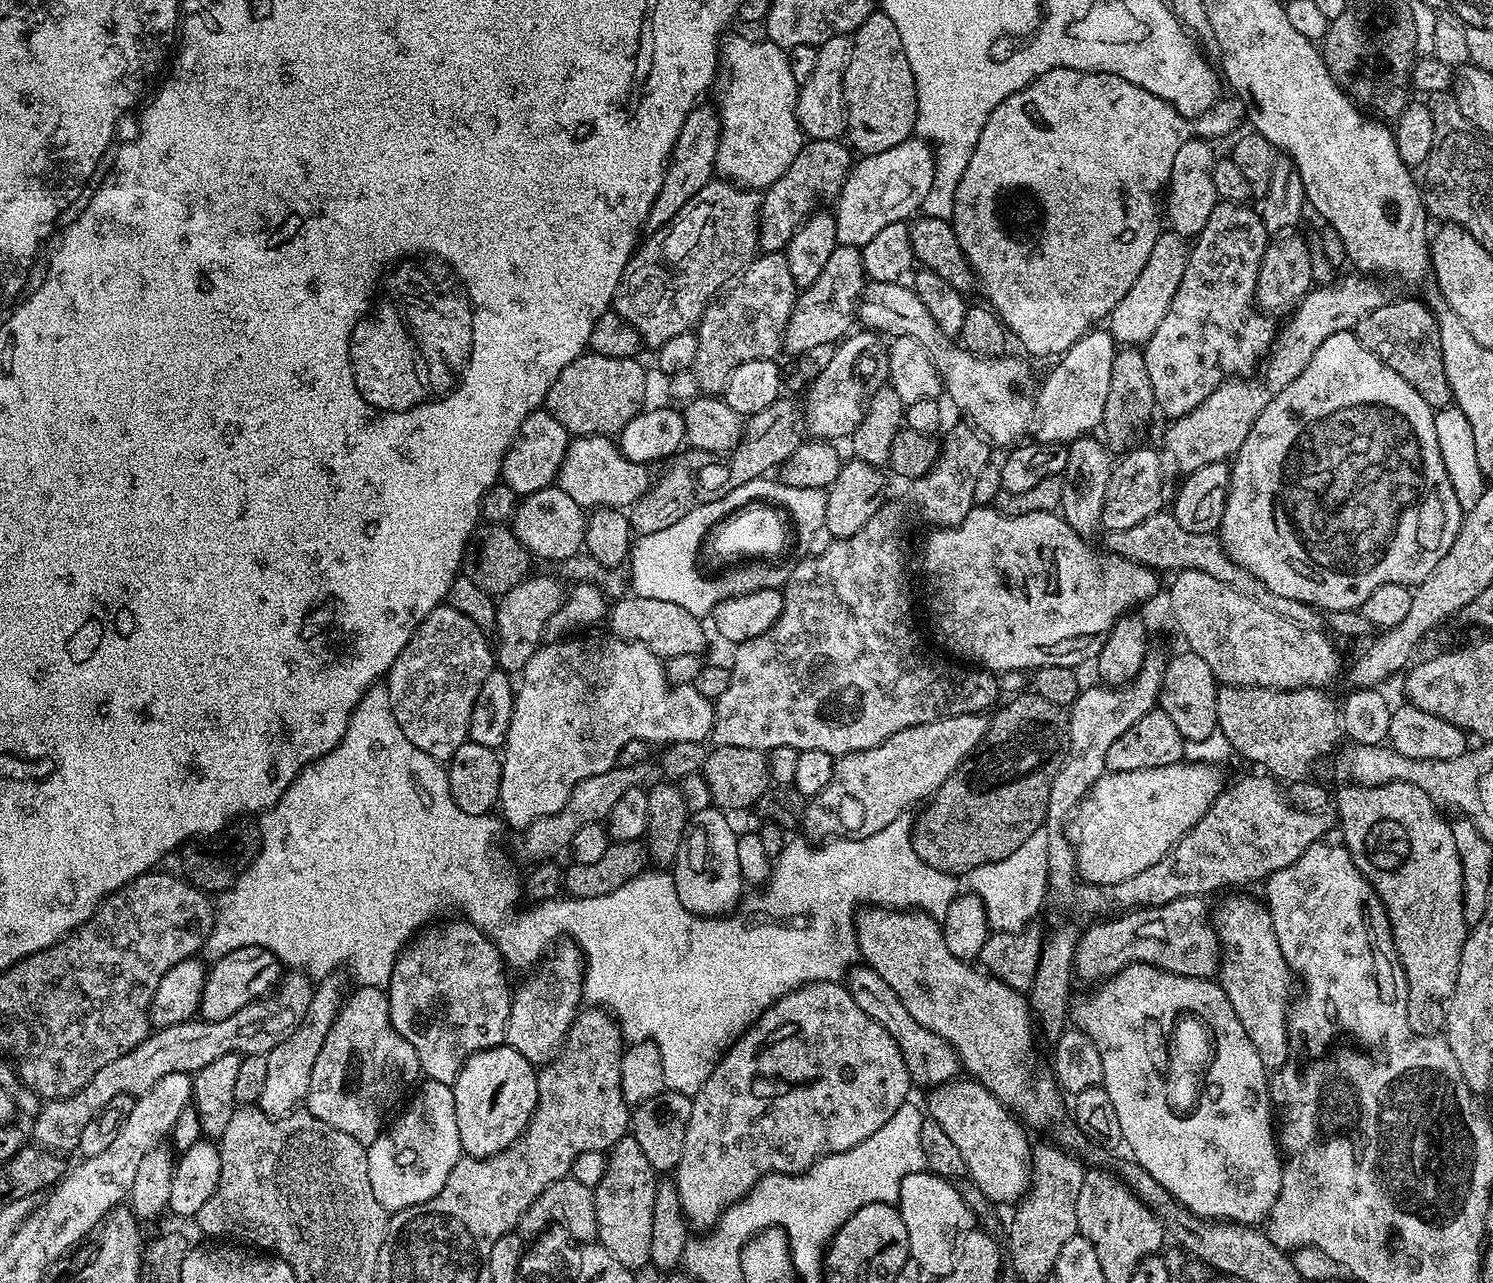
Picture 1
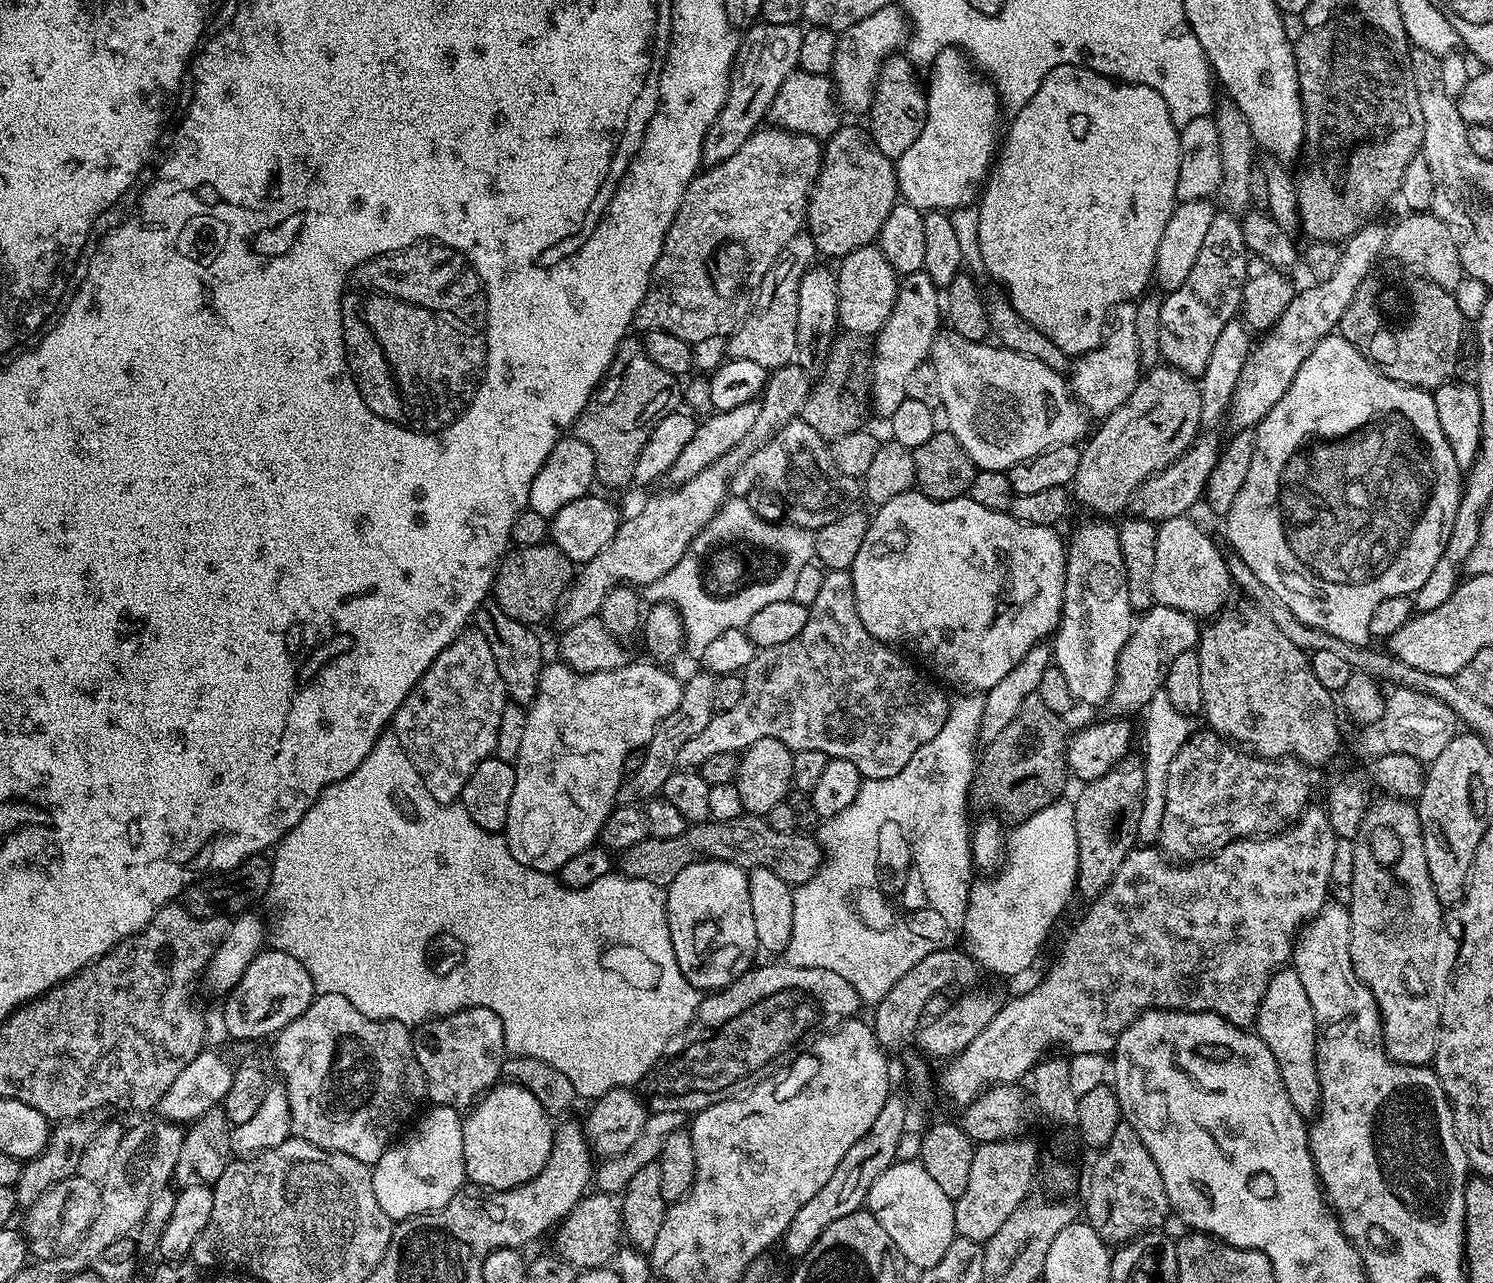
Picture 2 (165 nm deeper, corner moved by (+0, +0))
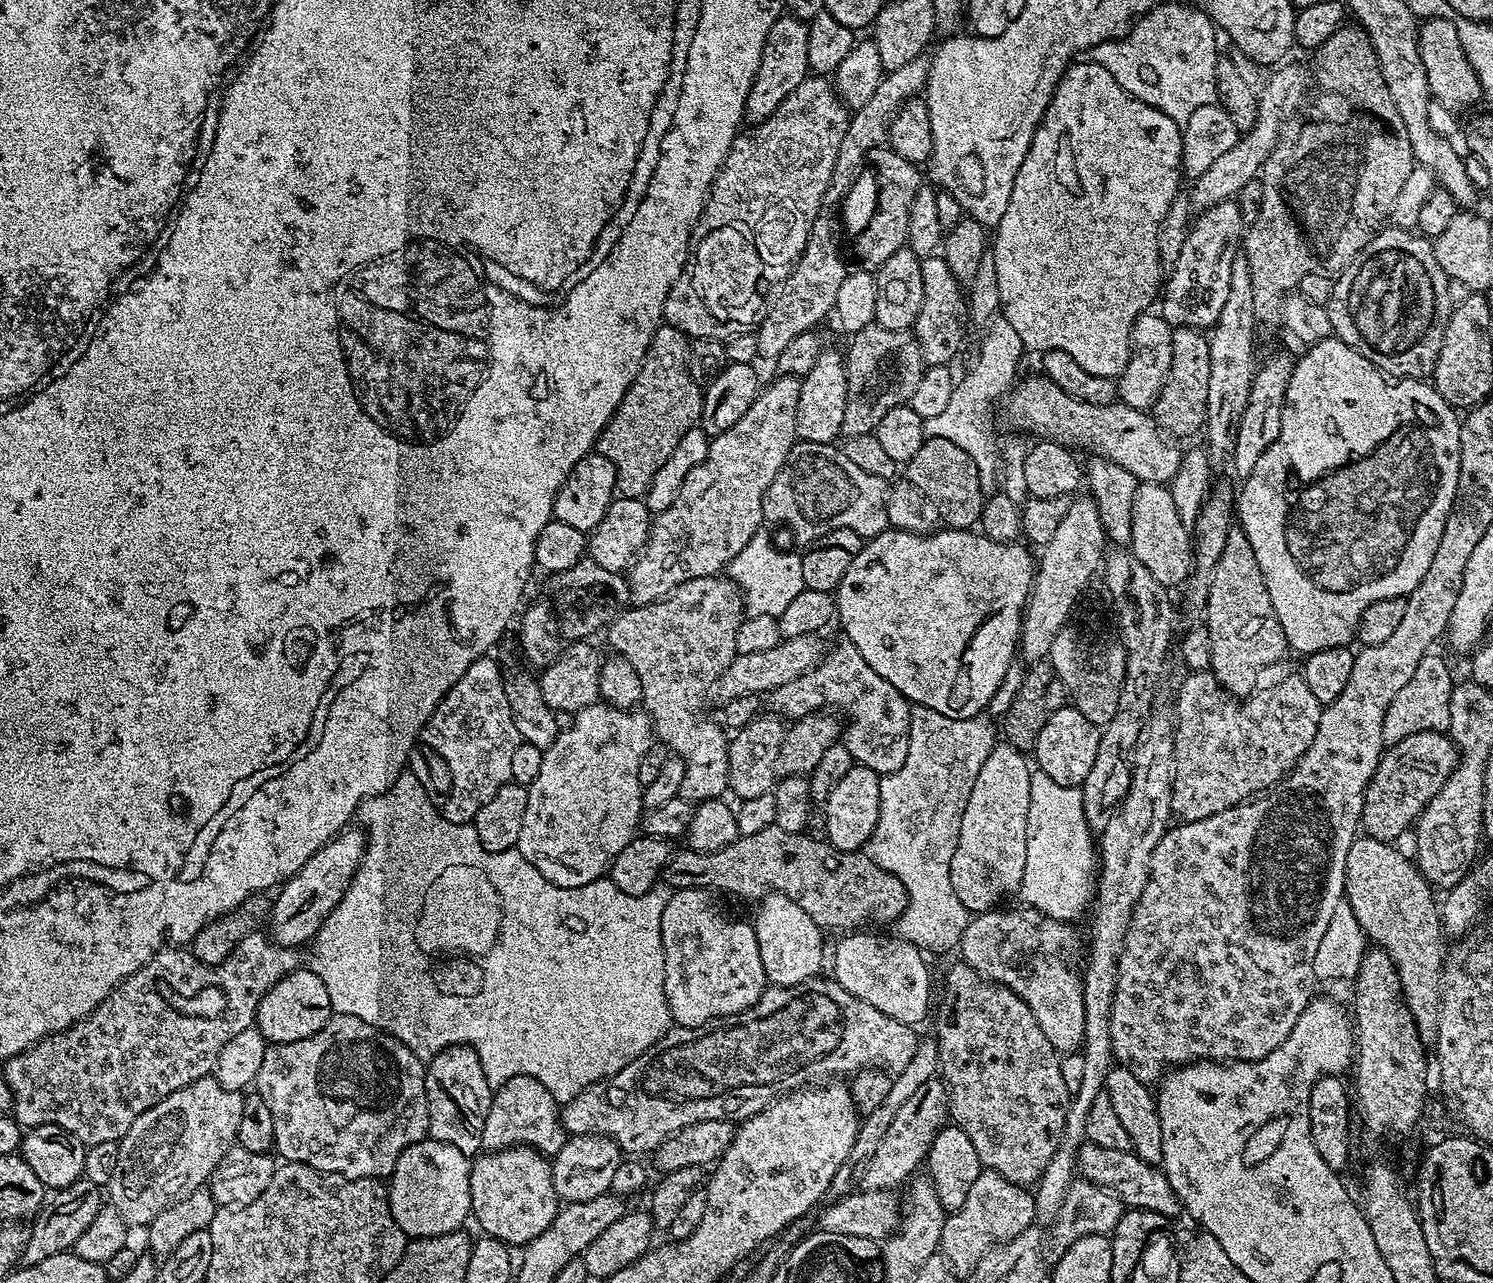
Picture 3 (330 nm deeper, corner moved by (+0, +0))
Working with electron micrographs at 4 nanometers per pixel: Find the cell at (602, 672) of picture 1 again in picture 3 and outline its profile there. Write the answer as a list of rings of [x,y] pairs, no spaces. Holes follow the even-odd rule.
[[[597,702],[586,706],[581,712],[575,713],[571,717],[572,725],[565,727],[556,735],[556,741],[549,748],[544,749],[542,758],[542,770],[538,778],[534,778],[532,784],[527,785],[528,797],[526,798],[526,818],[522,818],[522,830],[518,834],[516,851],[542,874],[552,884],[557,884],[563,888],[581,888],[590,882],[601,879],[611,869],[614,858],[629,844],[638,834],[638,829],[642,824],[642,813],[645,811],[644,797],[642,795],[642,785],[638,782],[638,762],[642,762],[642,754],[654,742],[654,725],[647,712],[643,710],[629,710],[626,708],[616,708],[612,704]]]

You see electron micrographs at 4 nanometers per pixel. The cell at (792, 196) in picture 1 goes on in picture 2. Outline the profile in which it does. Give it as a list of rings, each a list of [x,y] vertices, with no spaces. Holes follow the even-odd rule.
[[[845,123],[834,135],[827,137],[822,148],[822,163],[816,186],[808,198],[806,217],[806,231],[816,244],[816,251],[821,257],[843,258],[846,254],[873,243],[879,237],[890,210],[897,202],[895,163],[886,154],[882,154],[882,150],[878,150],[867,127],[855,128],[854,125]]]

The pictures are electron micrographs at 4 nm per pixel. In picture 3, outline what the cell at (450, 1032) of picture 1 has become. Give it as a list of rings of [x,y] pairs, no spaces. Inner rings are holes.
[[[452,1044],[449,1048],[443,1048],[438,1055],[427,1061],[424,1081],[428,1099],[428,1136],[433,1140],[446,1142],[450,1146],[462,1150],[462,1154],[466,1157],[475,1157],[482,1148],[480,1131],[484,1128],[494,1091],[486,1082],[486,1074],[482,1070],[482,1062],[478,1058],[478,1054],[466,1044]]]

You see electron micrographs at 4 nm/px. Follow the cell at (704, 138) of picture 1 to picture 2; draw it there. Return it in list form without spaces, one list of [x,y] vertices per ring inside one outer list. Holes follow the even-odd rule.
[[[756,22],[741,35],[740,45],[728,76],[728,93],[718,118],[702,138],[702,161],[711,166],[726,162],[734,150],[742,146],[765,123],[768,108],[778,94],[778,86],[798,68],[798,50],[802,46],[802,31],[796,24],[766,24]]]

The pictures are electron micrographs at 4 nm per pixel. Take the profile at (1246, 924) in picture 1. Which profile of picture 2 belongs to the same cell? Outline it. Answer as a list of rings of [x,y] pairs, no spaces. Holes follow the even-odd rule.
[[[1285,966],[1273,974],[1266,986],[1264,1000],[1256,1015],[1254,1031],[1266,1042],[1274,1062],[1278,1062],[1278,1074],[1282,1074],[1282,1086],[1290,1094],[1290,1106],[1305,1118],[1315,1117],[1320,1107],[1320,1083],[1316,1065],[1318,1025],[1314,1006],[1306,998],[1306,986],[1302,986],[1295,967]]]

